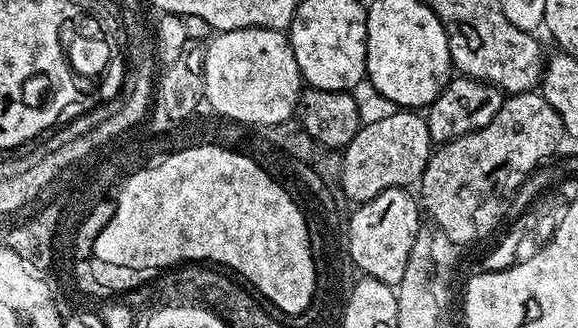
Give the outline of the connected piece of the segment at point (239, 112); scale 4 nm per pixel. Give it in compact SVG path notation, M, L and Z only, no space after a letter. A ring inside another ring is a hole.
M274 28L216 32L206 44L202 91L217 117L225 120L250 125L291 121L300 103L302 77L287 35Z

